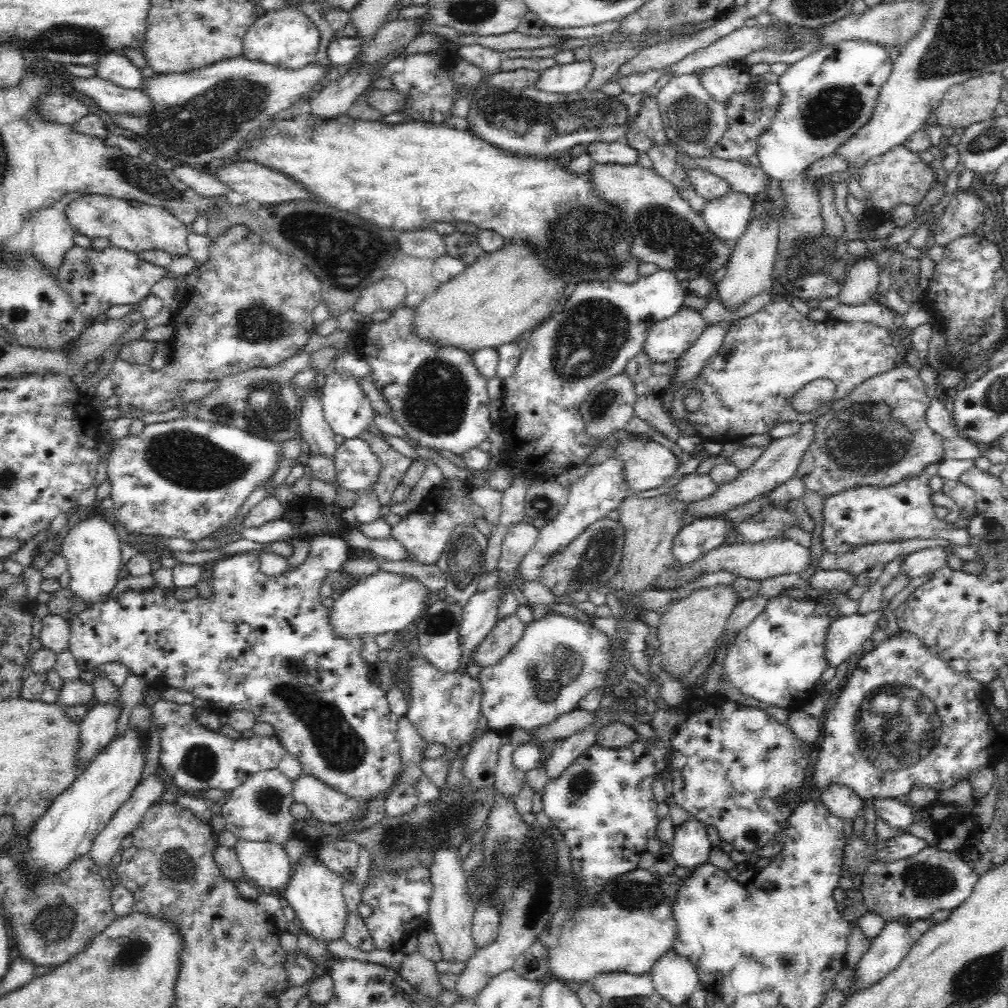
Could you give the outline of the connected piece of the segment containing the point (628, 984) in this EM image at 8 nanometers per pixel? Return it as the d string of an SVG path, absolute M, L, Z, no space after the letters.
M604 973L591 980L594 990L604 1001L615 998L653 996L653 978L650 973Z

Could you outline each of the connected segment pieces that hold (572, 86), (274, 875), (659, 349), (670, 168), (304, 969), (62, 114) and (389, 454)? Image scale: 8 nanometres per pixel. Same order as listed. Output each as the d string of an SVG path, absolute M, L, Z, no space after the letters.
M586 62L557 65L540 72L538 81L535 81L532 88L549 94L576 93L589 84L594 70L595 64Z
M236 838L236 844L231 850L236 853L244 875L260 887L282 889L288 884L293 865L283 845Z
M683 306L676 314L658 321L651 328L642 351L654 362L672 363L700 338L705 328L702 313Z
M656 145L653 149L647 152L647 155L652 160L652 169L660 175L660 177L670 181L677 189L677 192L687 200L692 210L696 210L700 214L707 201L701 198L693 184L686 176L686 170L682 169L674 158L679 152L679 149L668 147L668 145Z
M298 948L293 952L284 952L284 973L288 975L288 986L302 986L315 975L316 971L320 969L330 970L331 966L340 959L344 958L331 953L330 958L319 962L319 960L310 958Z
M66 92L41 99L38 111L47 122L60 123L63 126L76 123L80 118L90 115L90 108L85 106L85 101L75 94Z
M364 430L360 434L360 439L364 439L370 447L370 451L378 457L380 461L380 472L372 488L366 495L374 495L380 506L388 506L392 500L392 495L396 487L400 485L400 476L406 472L411 465L411 459L390 448L380 436L376 436Z

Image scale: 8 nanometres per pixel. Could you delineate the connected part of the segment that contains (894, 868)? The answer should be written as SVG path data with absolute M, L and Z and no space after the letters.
M854 834L843 846L841 876L864 876L861 882L862 902L869 912L880 914L886 921L894 921L900 916L915 921L932 916L936 910L953 911L972 894L979 879L978 874L963 860L959 860L956 854L944 852L937 846L927 846L910 858L892 862L876 861L875 851L887 843L888 840L876 840L870 844L864 834Z

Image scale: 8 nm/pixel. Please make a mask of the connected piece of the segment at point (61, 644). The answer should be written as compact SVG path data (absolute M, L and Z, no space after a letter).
M41 609L42 614L42 631L39 639L41 640L41 646L46 647L46 649L50 649L52 653L60 654L69 648L71 632L68 628L68 621L64 619L64 616L59 616L58 614L46 614L43 613L43 609Z

